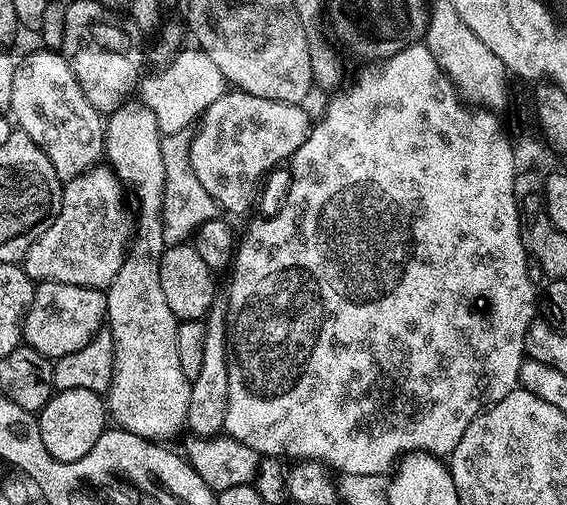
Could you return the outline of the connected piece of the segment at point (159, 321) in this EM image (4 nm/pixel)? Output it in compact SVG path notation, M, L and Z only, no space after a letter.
M140 99L126 100L114 113L108 114L105 121L104 160L120 182L129 189L133 188L133 197L137 200L135 228L132 230L127 256L105 293L107 327L112 330L113 342L116 344L113 386L107 394L107 413L125 431L158 443L164 442L164 437L171 437L186 428L187 405L191 396L190 381L187 375L183 375L183 367L179 367L179 351L175 347L175 331L179 322L171 307L167 307L167 298L163 296L163 287L159 283L159 263L166 251L161 218L164 197L163 152L160 146L162 136L154 112Z

